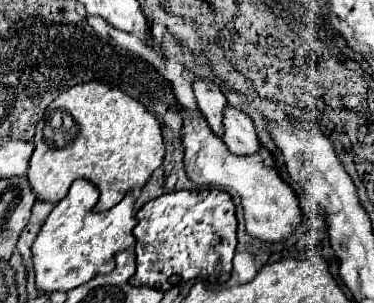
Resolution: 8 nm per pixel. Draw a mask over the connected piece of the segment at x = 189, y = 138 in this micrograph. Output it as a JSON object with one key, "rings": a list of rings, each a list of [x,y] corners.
{"rings":[[[180,105],[182,113],[182,147],[184,147],[184,167],[186,175],[198,187],[218,187],[218,189],[234,189],[244,207],[246,231],[262,241],[282,241],[288,239],[298,223],[300,223],[300,205],[294,189],[282,181],[276,169],[266,167],[260,155],[234,155],[228,147],[214,135],[200,113],[188,113],[186,107]]]}

